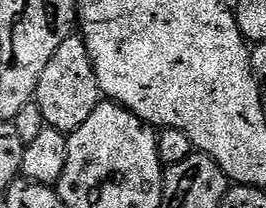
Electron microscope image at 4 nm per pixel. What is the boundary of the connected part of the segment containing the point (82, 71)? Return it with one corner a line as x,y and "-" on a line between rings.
81,34
69,35
64,45
56,49
52,61
48,61
44,73
40,73
36,102
40,105
40,111
44,113
46,126
55,127
56,130
63,133
80,129
80,125
84,125
84,121
92,117
92,113
100,102
100,92
92,57
86,48
86,40

